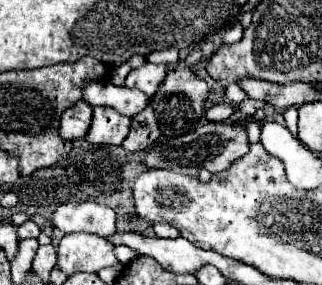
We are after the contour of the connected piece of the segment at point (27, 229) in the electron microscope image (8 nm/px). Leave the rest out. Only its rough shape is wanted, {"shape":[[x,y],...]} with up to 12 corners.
{"shape":[[31,220],[17,228],[19,240],[39,238],[39,226]]}

